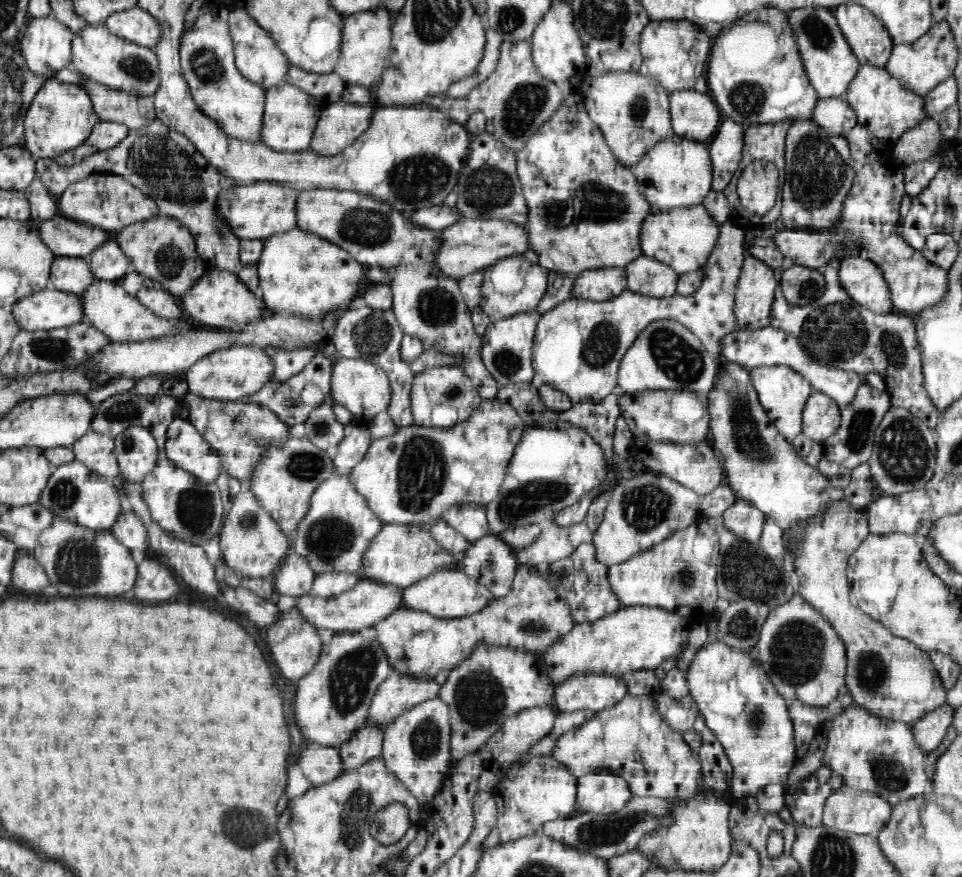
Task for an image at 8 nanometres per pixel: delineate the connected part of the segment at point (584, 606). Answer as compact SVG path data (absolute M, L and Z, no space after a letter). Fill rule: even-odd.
M592 541L580 545L568 558L549 566L546 579L550 587L568 602L574 622L591 623L622 608L620 600L613 594L612 587L608 584L608 568L608 565L596 559Z

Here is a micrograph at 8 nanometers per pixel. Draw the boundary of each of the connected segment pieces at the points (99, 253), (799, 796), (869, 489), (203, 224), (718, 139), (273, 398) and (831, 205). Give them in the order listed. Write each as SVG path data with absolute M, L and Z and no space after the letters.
M114 240L100 244L93 249L87 257L89 260L89 271L94 278L103 281L119 282L128 272L130 261L120 250Z
M822 766L808 778L792 787L788 786L785 796L796 824L806 828L822 826L826 799L843 785L844 779L838 773L828 766Z
M860 464L852 469L851 480L843 490L844 499L852 508L858 510L866 509L877 497L876 484L871 476L870 465Z
M156 120L145 128L130 129L128 134L115 146L106 149L106 152L94 156L87 156L80 163L74 163L67 167L62 167L54 159L39 158L36 159L36 176L40 182L55 197L58 197L68 188L69 184L91 175L92 172L103 174L116 174L129 180L136 188L139 188L144 196L151 197L159 205L160 210L169 217L176 217L180 224L187 225L191 229L194 240L196 241L196 251L198 256L204 262L206 271L228 271L237 275L243 268L240 261L240 238L232 234L232 229L224 219L217 218L216 200L222 188L234 188L234 179L220 174L216 167L210 165L204 158L204 155L195 148L194 143L190 142L184 135L177 133L162 122Z
M726 118L707 143L713 162L712 191L723 191L738 170L744 148L743 136L748 127Z
M317 351L316 356L304 366L304 370L299 375L294 375L284 382L268 381L258 392L244 397L242 400L248 403L256 403L272 410L278 418L281 418L288 427L295 424L302 424L310 412L324 401L329 401L331 394L331 372L334 360L322 356L321 351Z
M812 119L793 120L785 138L785 172L781 180L781 213L772 224L762 227L763 236L773 238L778 231L807 228L826 232L836 224L844 198L852 188L858 165L851 157L843 135L825 132Z

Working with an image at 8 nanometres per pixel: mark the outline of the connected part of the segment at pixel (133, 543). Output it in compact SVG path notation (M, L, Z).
M121 511L110 532L118 542L130 550L136 565L144 560L149 537L144 524L133 511Z

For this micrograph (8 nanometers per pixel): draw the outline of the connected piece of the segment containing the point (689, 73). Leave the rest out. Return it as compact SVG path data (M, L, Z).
M688 20L651 21L640 37L643 70L668 92L694 89L696 78L706 74L712 39Z

